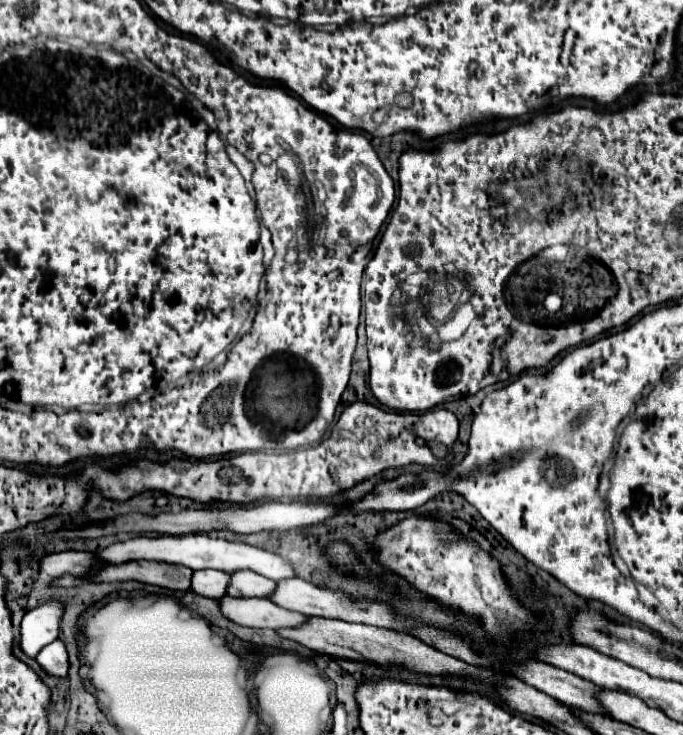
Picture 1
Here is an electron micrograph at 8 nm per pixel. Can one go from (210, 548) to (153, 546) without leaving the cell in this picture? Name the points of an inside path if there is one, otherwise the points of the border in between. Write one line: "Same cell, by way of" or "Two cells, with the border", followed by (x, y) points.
Same cell, by way of (181, 548)

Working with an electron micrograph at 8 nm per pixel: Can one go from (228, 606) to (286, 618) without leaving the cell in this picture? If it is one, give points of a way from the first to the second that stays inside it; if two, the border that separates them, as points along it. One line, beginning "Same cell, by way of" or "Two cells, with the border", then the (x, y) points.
Same cell, by way of (257, 612)

